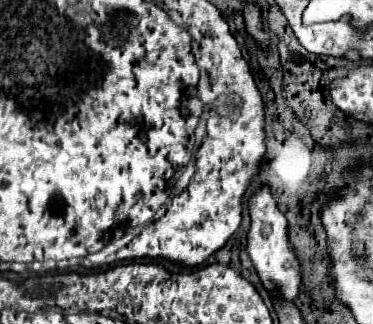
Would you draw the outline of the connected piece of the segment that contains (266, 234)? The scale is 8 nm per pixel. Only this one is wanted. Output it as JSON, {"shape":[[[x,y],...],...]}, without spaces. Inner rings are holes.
{"shape":[[[261,185],[249,197],[249,217],[251,217],[251,227],[247,233],[247,253],[253,261],[265,289],[273,291],[275,287],[279,287],[281,295],[285,299],[295,301],[297,291],[299,291],[299,283],[301,283],[299,261],[287,243],[287,219],[277,209],[277,203],[271,195],[271,189],[267,189],[267,185]]]}

